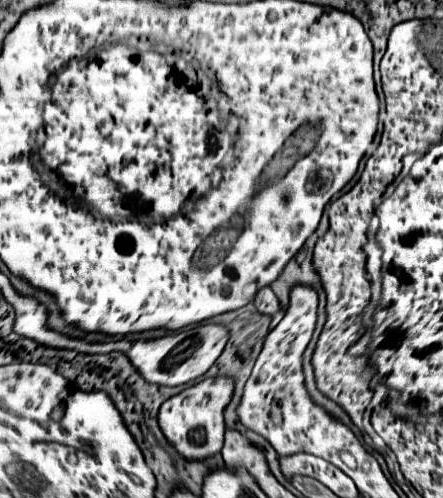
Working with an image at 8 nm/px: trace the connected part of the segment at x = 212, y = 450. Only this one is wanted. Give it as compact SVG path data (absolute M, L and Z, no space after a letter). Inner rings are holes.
M216 376L204 378L202 382L184 388L180 394L172 396L160 406L158 424L164 436L174 444L174 448L188 460L208 458L222 450L224 446L224 408L234 396L234 378Z

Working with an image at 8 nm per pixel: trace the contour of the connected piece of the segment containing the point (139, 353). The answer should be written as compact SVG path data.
M196 324L196 328L166 334L154 340L138 340L130 346L126 356L138 368L138 372L150 382L160 386L182 386L200 378L222 354L230 332L220 324Z

